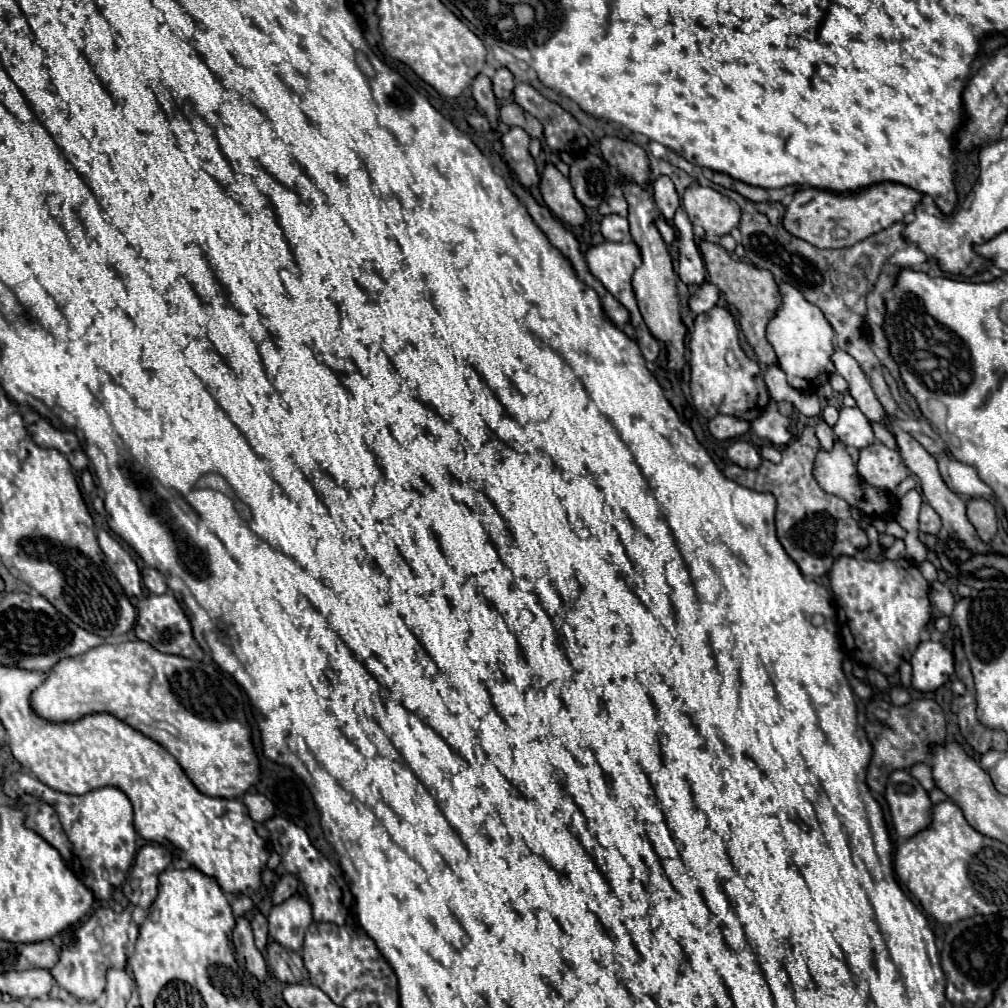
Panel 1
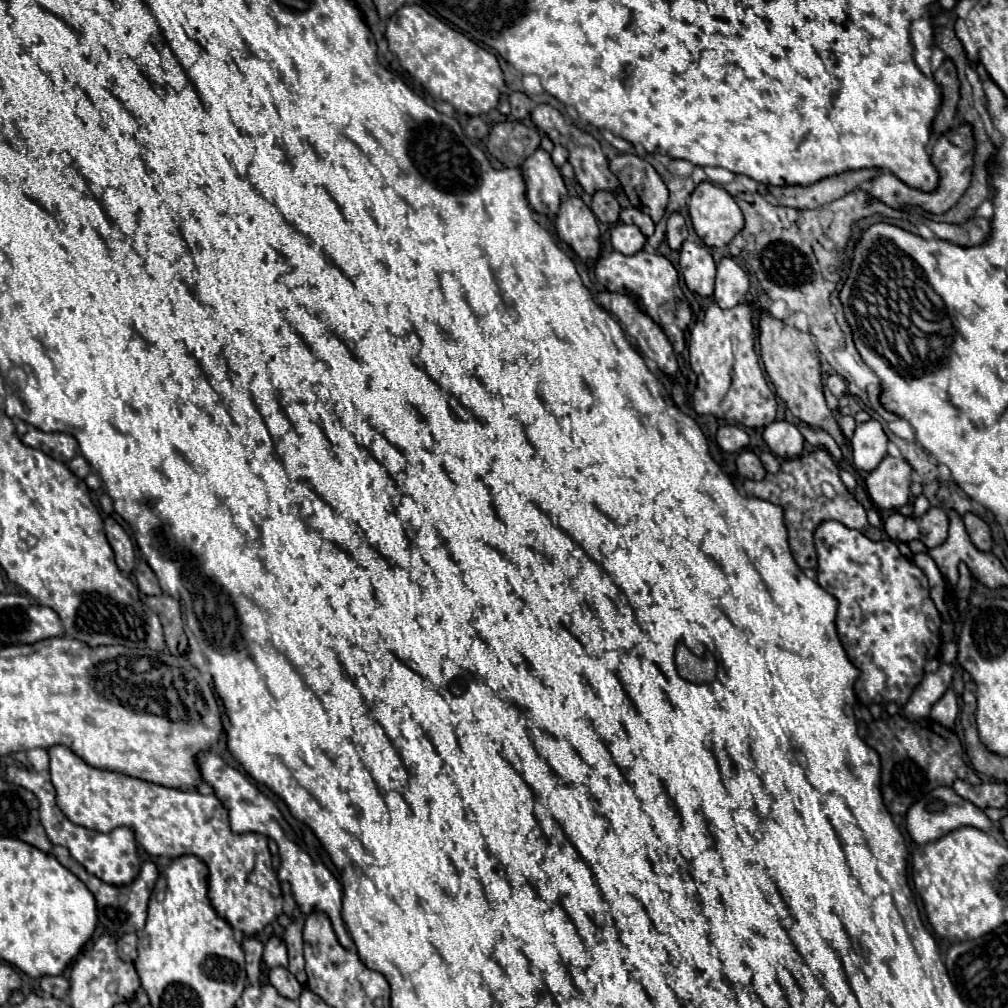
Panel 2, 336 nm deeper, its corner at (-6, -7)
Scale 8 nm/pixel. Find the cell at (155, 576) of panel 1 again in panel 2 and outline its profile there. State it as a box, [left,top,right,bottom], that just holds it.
[134,561,162,595]

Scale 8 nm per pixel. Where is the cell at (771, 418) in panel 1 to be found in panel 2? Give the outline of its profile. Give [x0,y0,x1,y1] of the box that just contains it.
[762,421,804,459]

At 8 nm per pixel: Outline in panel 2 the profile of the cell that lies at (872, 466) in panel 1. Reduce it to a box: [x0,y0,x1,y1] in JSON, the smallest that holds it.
[866,455,912,509]

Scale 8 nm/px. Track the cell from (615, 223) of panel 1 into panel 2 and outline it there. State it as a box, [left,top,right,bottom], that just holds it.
[612,223,646,255]

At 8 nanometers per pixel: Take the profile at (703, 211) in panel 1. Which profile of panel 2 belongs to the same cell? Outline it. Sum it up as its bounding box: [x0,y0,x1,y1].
[688,183,744,247]

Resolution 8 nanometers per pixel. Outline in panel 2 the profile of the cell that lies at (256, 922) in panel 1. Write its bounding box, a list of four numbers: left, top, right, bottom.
[242,937,264,983]

